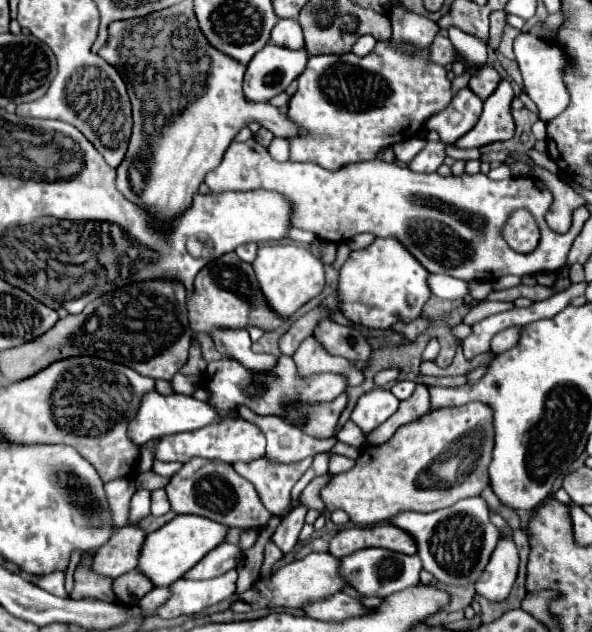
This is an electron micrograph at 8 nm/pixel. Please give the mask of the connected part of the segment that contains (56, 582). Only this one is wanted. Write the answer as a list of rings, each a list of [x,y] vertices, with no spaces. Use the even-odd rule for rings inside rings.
[[[17,571],[17,575],[23,577],[25,581],[31,581],[33,585],[45,589],[47,593],[53,593],[53,595],[57,595],[57,597],[67,597],[65,587],[63,587],[63,583],[65,583],[65,575],[61,575],[61,573],[53,573],[53,575],[45,575],[45,577],[37,577],[37,575],[29,575],[29,573],[25,573],[25,571]]]

